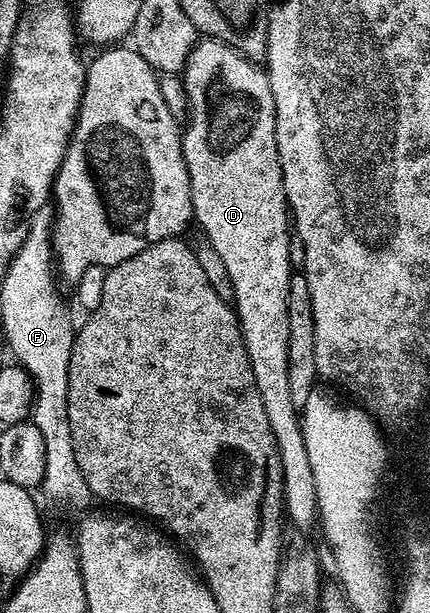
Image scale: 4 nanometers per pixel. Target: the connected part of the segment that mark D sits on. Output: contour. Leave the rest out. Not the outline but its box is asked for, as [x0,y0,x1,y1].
[181,39,318,529]

